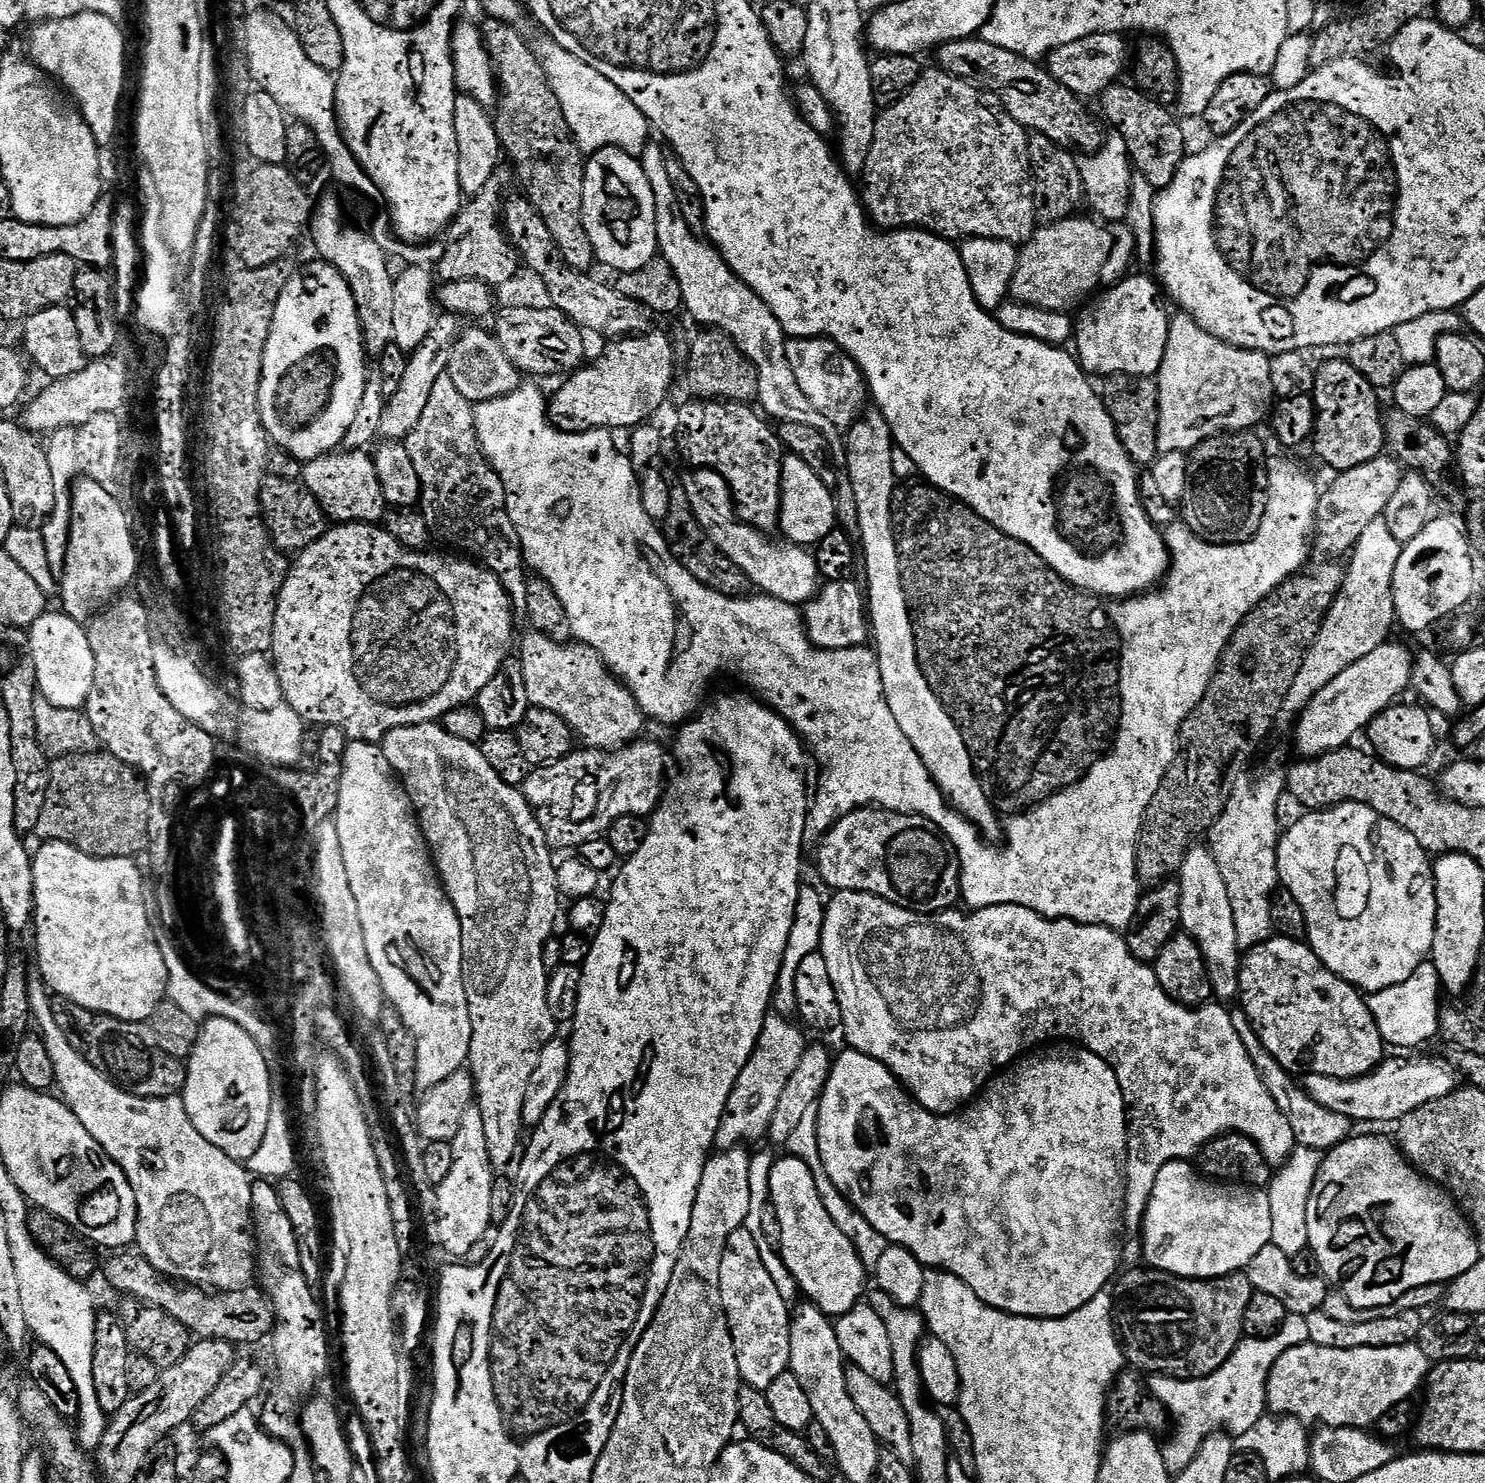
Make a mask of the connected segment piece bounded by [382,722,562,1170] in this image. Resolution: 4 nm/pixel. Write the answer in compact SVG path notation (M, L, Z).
M433 722L419 724L418 726L402 726L390 730L390 734L386 734L386 738L382 741L382 747L386 762L390 762L390 766L396 771L400 783L403 784L409 800L412 801L415 815L418 817L420 831L423 832L425 840L428 841L428 850L432 854L438 879L443 884L445 892L448 893L450 902L460 919L462 946L464 947L464 989L468 999L470 1026L472 1027L467 1067L476 1080L475 1103L480 1109L482 1122L486 1126L486 1144L487 1149L490 1150L490 1162L493 1169L508 1170L506 1168L511 1166L512 1159L514 1159L514 1164L522 1148L520 1131L525 1131L526 1128L522 1114L522 1106L526 1102L526 1086L530 1086L530 1077L534 1074L534 1066L538 1066L538 1058L542 1054L542 1050L558 1036L558 1032L556 1032L558 1025L554 1014L550 1014L550 1002L548 1001L548 978L550 974L546 970L546 966L543 965L544 947L556 932L556 915L560 912L560 904L562 905L562 897L558 890L558 878L556 877L557 861L552 860L553 849L549 845L542 826L536 820L536 813L524 796L523 791L519 787L508 785L498 776L497 770L494 770L483 757L480 744L462 742L462 738L454 738L454 734L447 732L443 723Z

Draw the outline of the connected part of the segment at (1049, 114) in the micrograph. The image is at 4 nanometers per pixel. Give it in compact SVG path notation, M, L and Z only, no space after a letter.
M979 38L942 44L938 55L939 67L945 72L967 80L981 90L989 88L996 92L1000 99L999 107L1029 133L1037 132L1073 149L1095 150L1100 147L1100 128L1095 118L1084 109L1085 101L1066 90L1066 86L1062 86L1062 82L1058 82L1058 78L1054 78L1043 63L1027 60L1024 56Z

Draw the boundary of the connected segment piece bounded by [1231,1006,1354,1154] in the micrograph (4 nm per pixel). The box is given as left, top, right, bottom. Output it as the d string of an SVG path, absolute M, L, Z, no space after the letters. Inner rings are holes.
M1236 1006L1231 1009L1232 1025L1238 1030L1238 1038L1242 1038L1242 1046L1246 1046L1246 1052L1254 1062L1254 1066L1260 1071L1262 1082L1266 1090L1270 1090L1270 1096L1274 1102L1278 1102L1278 1108L1290 1122L1290 1130L1294 1130L1294 1138L1297 1145L1302 1148L1312 1148L1316 1152L1324 1154L1339 1146L1343 1140L1349 1139L1354 1132L1354 1122L1346 1118L1346 1114L1334 1114L1334 1110L1326 1110L1326 1106L1320 1106L1310 1098L1310 1094L1304 1092L1304 1085L1293 1073L1285 1068L1272 1057L1262 1046L1250 1018L1246 1018L1243 1008Z

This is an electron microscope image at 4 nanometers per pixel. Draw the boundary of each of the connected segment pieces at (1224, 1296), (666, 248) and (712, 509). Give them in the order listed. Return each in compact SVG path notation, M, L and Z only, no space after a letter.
M1147 1266L1126 1272L1118 1288L1118 1335L1133 1369L1201 1380L1217 1372L1245 1338L1246 1306L1254 1289L1243 1271L1215 1280L1191 1280Z
M656 142L649 143L639 157L639 162L646 170L650 190L654 190L658 252L663 260L670 262L670 266L678 274L686 312L689 312L698 323L704 324L700 326L705 329L720 328L726 334L730 334L730 338L734 338L742 354L750 358L750 362L758 370L760 379L759 407L773 421L802 422L822 430L822 434L826 434L829 438L835 437L838 429L834 426L834 422L830 422L830 418L814 410L810 398L802 394L802 386L798 386L798 378L794 378L794 370L790 370L790 362L786 358L786 333L778 318L770 310L770 306L750 285L740 280L740 277L732 271L732 267L725 262L719 250L712 247L707 239L692 233L690 226L683 220L679 206L676 204L673 183L670 182L667 169L668 156L665 149L661 148Z
M696 468L693 473L692 484L690 483L691 491L694 493L691 497L692 519L700 524L702 530L706 530L714 546L718 546L718 550L722 550L722 554L726 554L726 558L730 558L730 562L734 562L734 566L738 566L738 570L742 570L742 574L750 578L753 589L759 590L765 596L773 596L782 602L797 606L803 606L815 598L822 588L820 567L815 555L807 547L799 544L791 542L779 544L778 541L772 540L776 538L758 531L754 526L741 520L736 515L736 501L732 498L732 491L726 478L722 478L722 474L718 474L715 468Z

